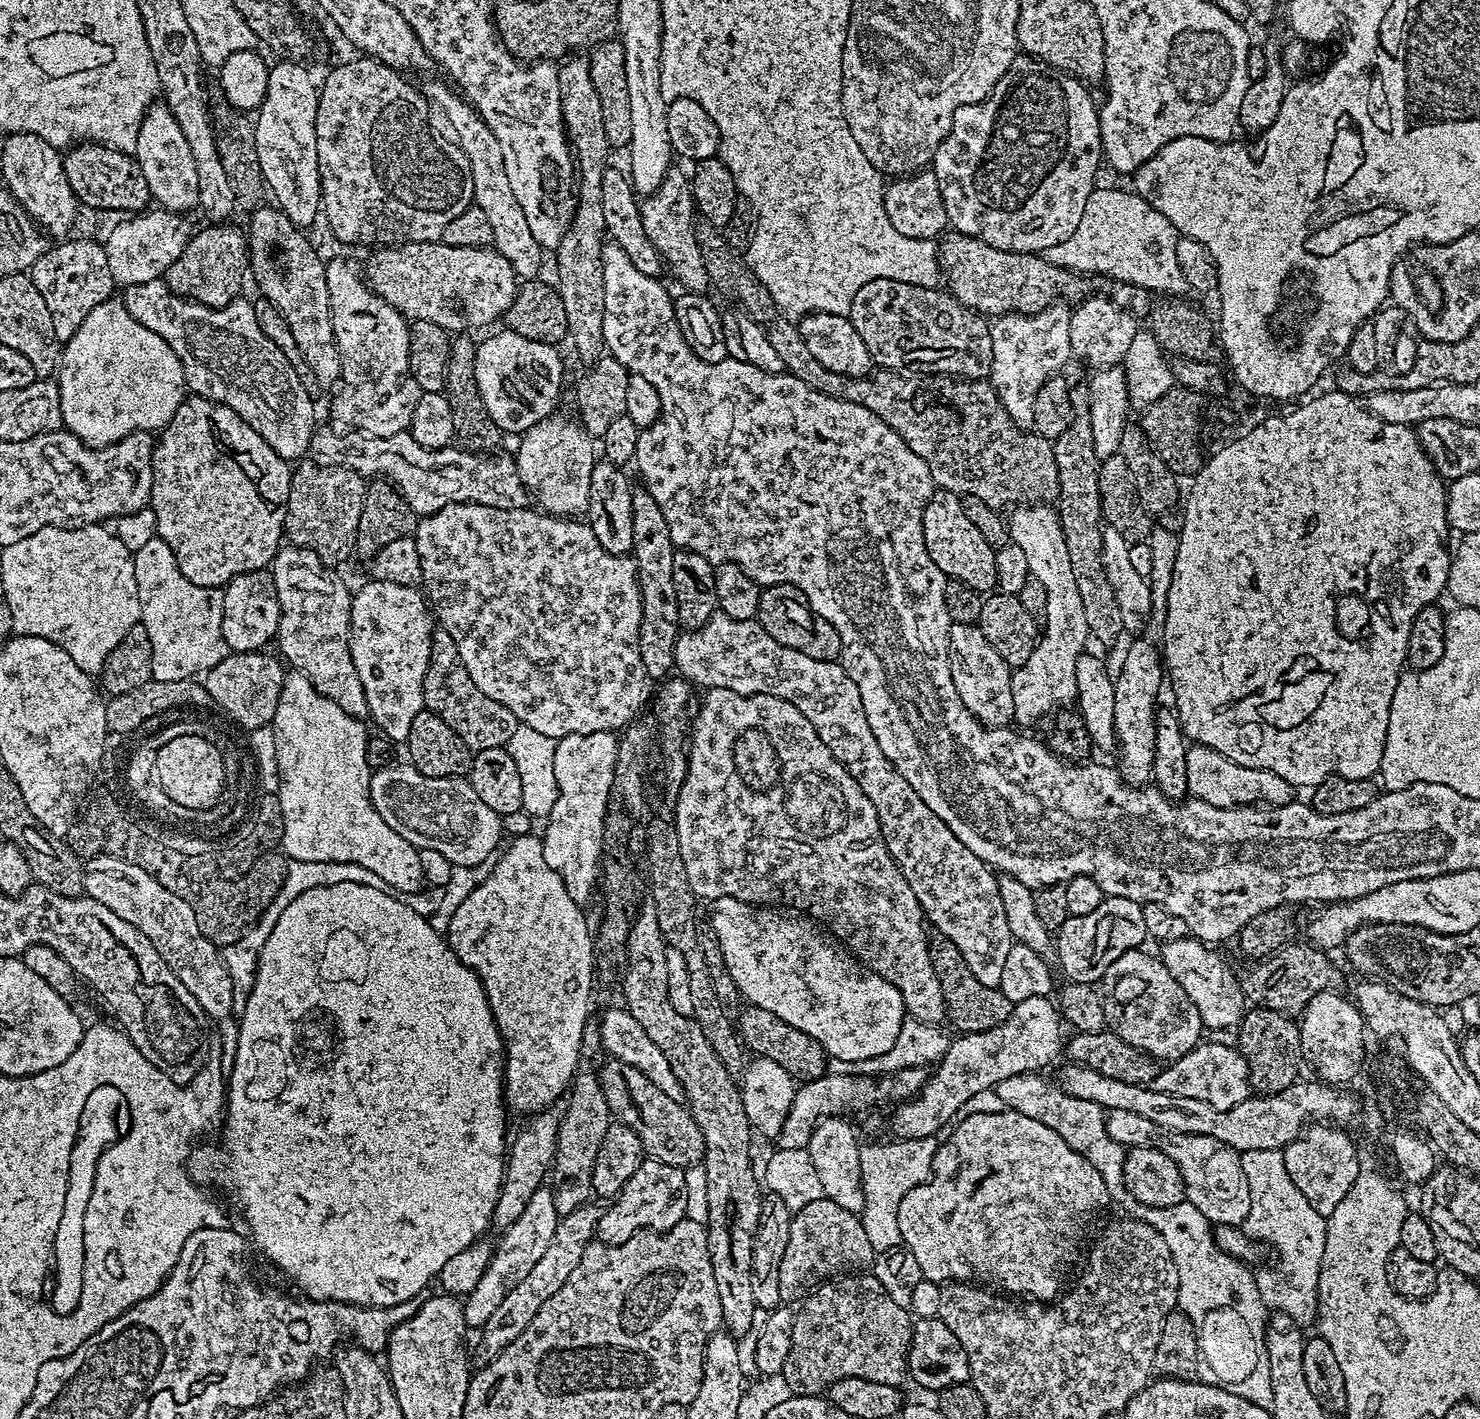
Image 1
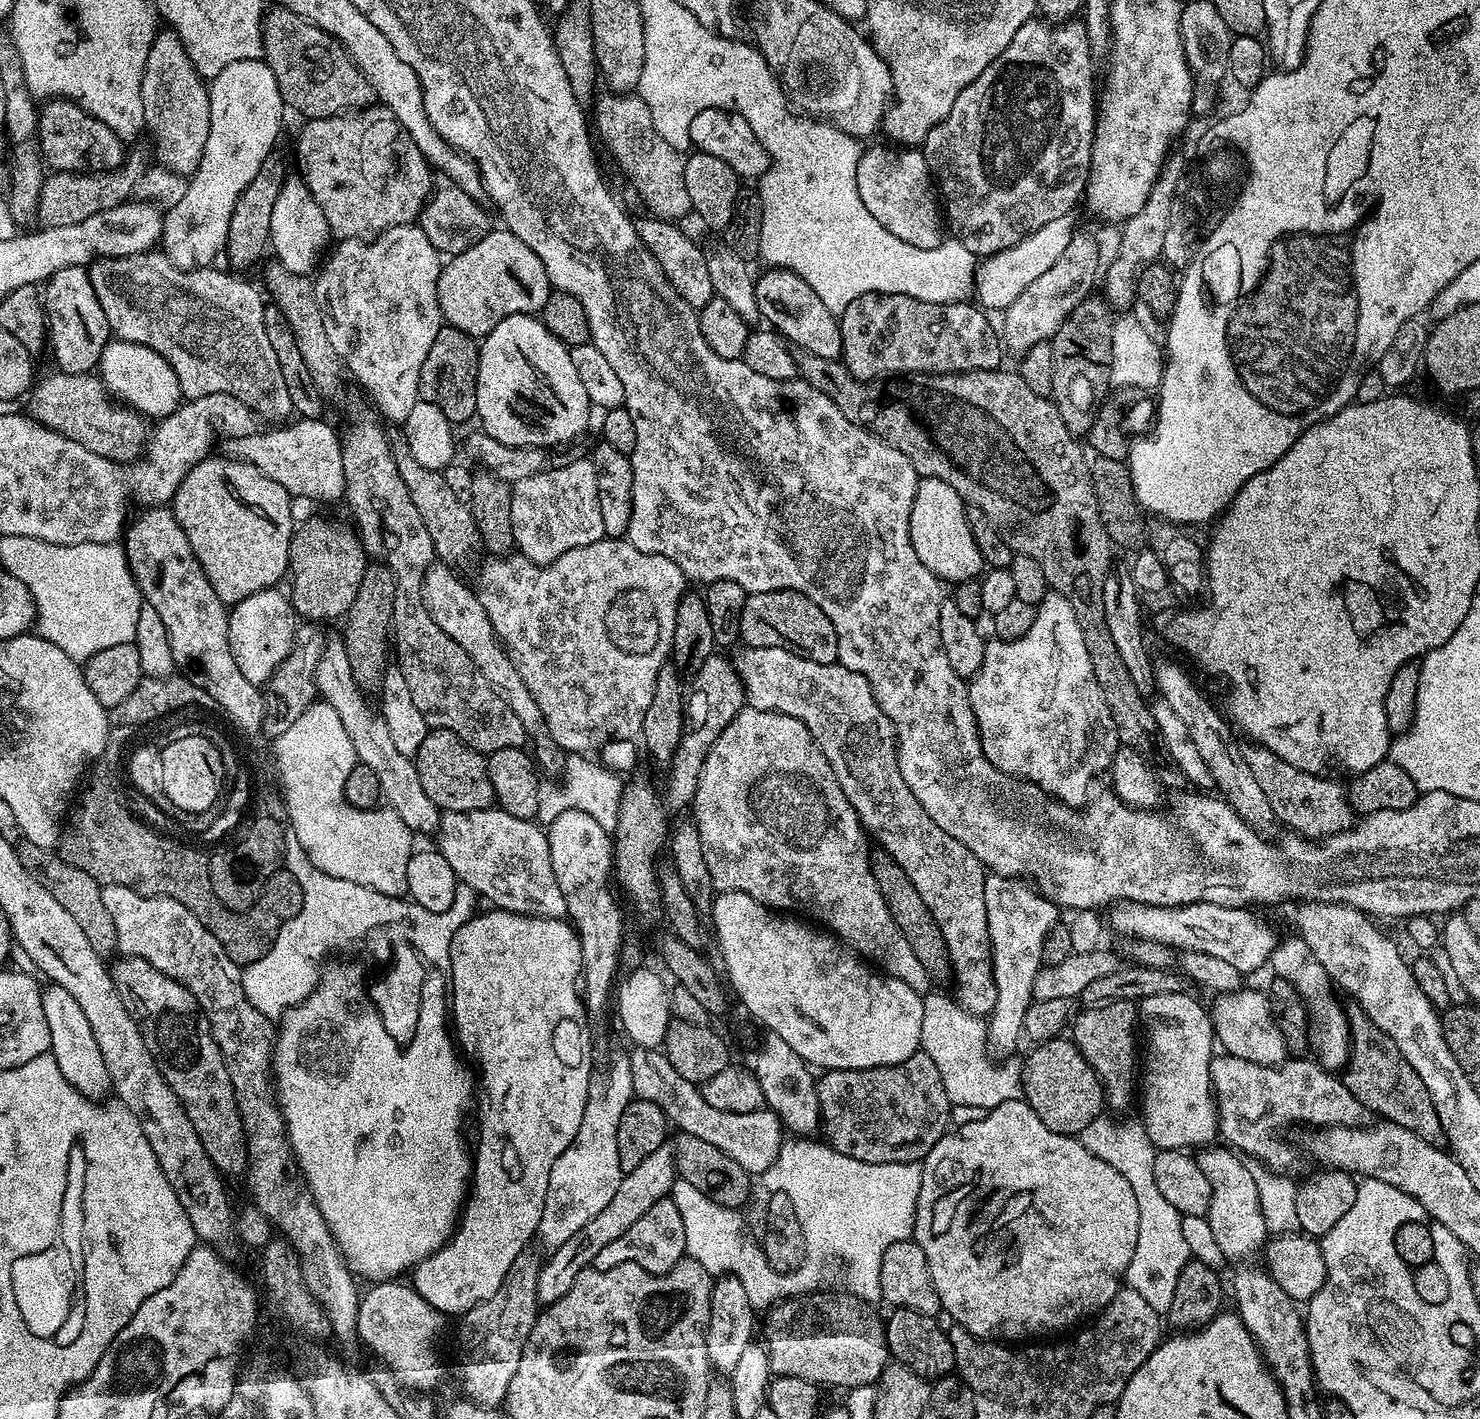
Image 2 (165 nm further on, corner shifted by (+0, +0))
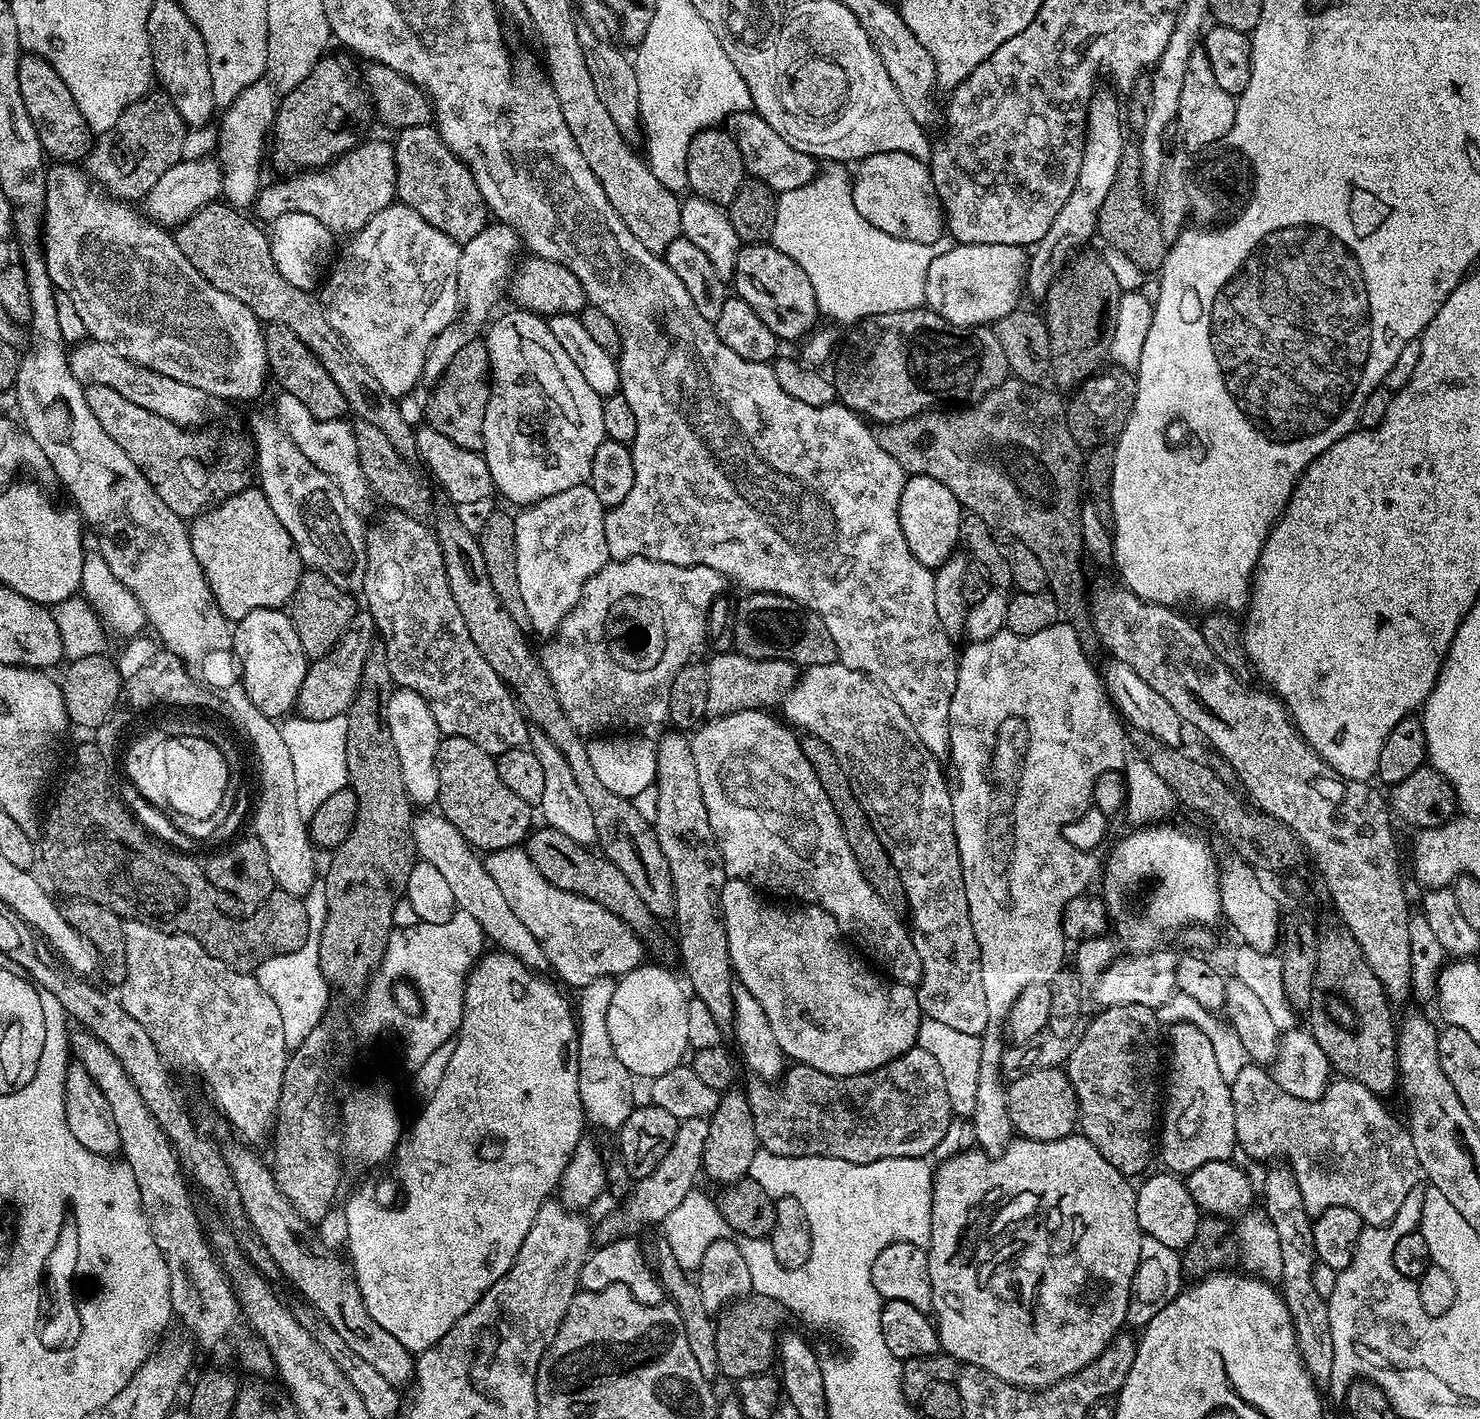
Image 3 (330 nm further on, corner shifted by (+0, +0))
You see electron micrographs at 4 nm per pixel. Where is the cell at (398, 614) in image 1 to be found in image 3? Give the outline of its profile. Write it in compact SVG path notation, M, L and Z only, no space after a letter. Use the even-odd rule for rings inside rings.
M397 687L386 702L386 726L390 726L390 738L394 738L394 750L398 750L398 766L402 774L404 789L413 805L436 804L438 798L438 770L436 755L442 739L440 727L430 714L430 706L414 690Z

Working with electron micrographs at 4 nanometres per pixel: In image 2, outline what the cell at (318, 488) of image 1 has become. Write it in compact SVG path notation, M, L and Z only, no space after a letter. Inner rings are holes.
M316 516L304 525L297 527L292 533L290 550L288 551L288 572L292 576L292 592L290 599L297 617L308 622L316 620L336 620L347 613L358 594L358 586L362 586L362 574L370 563L369 557L360 546L360 538L351 527L339 524L336 520L323 520Z

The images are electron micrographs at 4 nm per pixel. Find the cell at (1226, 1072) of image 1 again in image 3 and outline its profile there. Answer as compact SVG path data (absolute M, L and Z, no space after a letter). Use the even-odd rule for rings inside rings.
M1249 1062L1240 1069L1238 1078L1231 1082L1234 1102L1234 1130L1239 1151L1256 1160L1272 1160L1281 1156L1287 1162L1302 1190L1306 1210L1317 1214L1324 1208L1350 1207L1372 1226L1384 1226L1391 1222L1408 1193L1417 1187L1416 1172L1421 1171L1414 1150L1412 1136L1403 1123L1400 1124L1384 1109L1377 1093L1366 1090L1357 1080L1336 1078L1324 1090L1319 1100L1303 1100L1290 1094L1276 1081L1275 1075L1268 1076L1263 1067Z

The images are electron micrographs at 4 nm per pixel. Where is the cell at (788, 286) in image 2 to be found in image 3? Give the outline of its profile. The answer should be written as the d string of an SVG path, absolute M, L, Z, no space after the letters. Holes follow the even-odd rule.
M770 242L744 244L741 247L730 284L735 295L741 296L750 310L754 310L754 314L758 314L758 318L762 318L762 322L770 326L777 341L803 341L817 323L815 320L821 319L818 298L814 294L814 286L810 286L810 278L806 278L806 270L802 270L802 266L794 262L794 258L782 254L782 250L778 250Z

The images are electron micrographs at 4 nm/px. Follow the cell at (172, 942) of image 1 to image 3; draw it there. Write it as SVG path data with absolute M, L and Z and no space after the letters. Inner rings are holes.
M124 920L124 937L126 938L126 982L119 985L118 999L126 1012L131 1015L150 1034L154 1040L157 1052L168 1066L177 1064L180 1068L189 1068L192 1072L197 1072L202 1079L208 1083L208 1088L212 1091L212 1096L216 1099L218 1107L224 1111L224 1116L245 1136L248 1140L260 1140L275 1125L278 1120L280 1110L280 1095L282 1094L282 1082L286 1062L290 1055L290 1049L285 1045L285 1038L282 1034L281 1014L276 1011L276 1007L271 1004L269 999L264 997L260 988L252 983L252 980L245 980L243 976L234 971L230 965L214 958L204 947L193 938L183 932L173 932L165 930L155 924L149 924L146 920Z

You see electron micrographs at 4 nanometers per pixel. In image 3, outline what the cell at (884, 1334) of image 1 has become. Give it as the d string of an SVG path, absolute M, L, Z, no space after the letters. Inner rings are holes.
M755 1294L721 1311L715 1321L720 1372L728 1375L732 1382L767 1373L778 1356L778 1333L785 1327L784 1316L786 1310L774 1298Z

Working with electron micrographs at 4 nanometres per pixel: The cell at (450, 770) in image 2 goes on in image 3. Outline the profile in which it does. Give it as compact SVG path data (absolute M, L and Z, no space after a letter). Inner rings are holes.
M444 736L438 746L436 769L438 770L436 804L438 805L439 815L445 816L468 839L468 843L473 848L487 854L503 848L515 848L527 841L534 828L534 823L532 824L533 805L528 804L522 798L518 798L518 794L514 794L514 790L510 790L510 786L506 786L506 782L502 782L502 778L498 778L495 756L492 756L486 750L482 750L482 746L474 746L474 742L470 742L470 738Z

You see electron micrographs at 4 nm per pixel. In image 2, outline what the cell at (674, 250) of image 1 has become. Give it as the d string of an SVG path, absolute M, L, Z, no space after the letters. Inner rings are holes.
M611 90L605 93L605 96L597 95L594 100L595 131L597 128L601 138L608 143L617 166L628 175L629 182L652 211L649 213L657 220L680 222L684 215L692 212L690 194L686 194L685 157L680 150L670 146L658 130L654 130L654 114L650 114L650 106L646 106L639 94L621 94Z

